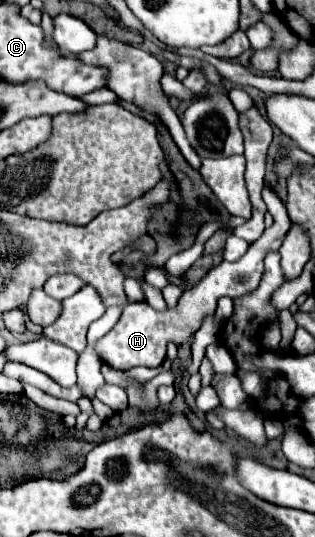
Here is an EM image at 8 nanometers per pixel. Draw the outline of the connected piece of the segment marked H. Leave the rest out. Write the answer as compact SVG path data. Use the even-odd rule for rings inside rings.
M264 184L262 200L266 202L268 212L274 216L274 226L264 230L264 234L258 238L258 242L250 244L248 252L238 262L222 262L222 264L214 266L198 284L194 284L192 290L182 292L182 296L178 298L174 308L168 306L166 310L158 312L152 306L148 306L146 302L128 304L122 312L122 318L116 322L116 326L108 334L104 334L102 338L98 338L94 342L94 350L96 350L98 358L116 370L130 370L134 366L156 368L162 364L162 360L166 356L166 344L170 340L174 340L180 346L186 340L190 340L194 336L194 332L202 326L204 318L214 314L218 298L228 296L228 298L236 300L236 298L252 294L258 288L258 282L262 278L262 270L264 270L262 256L268 250L278 250L282 246L288 230L292 228L292 222L288 218L288 208L270 184Z

